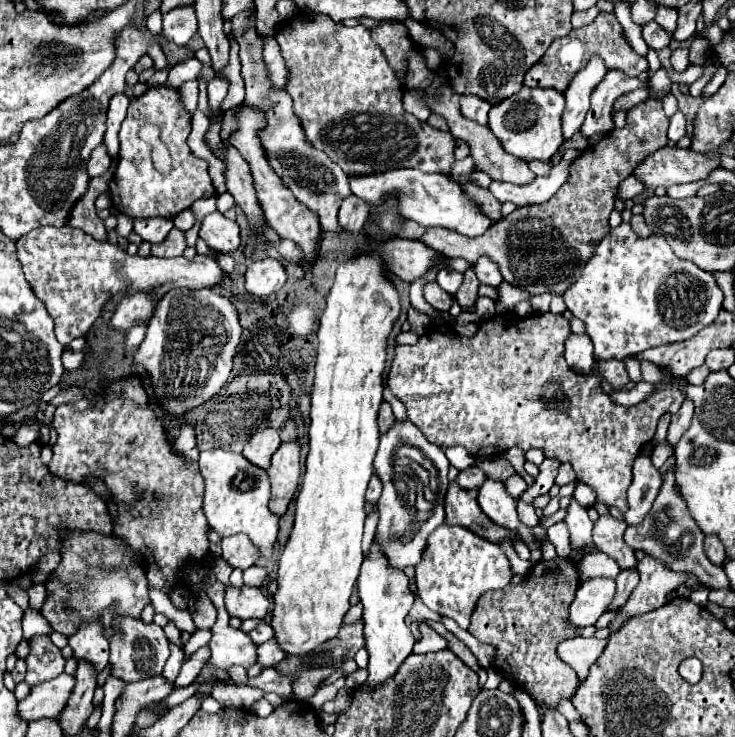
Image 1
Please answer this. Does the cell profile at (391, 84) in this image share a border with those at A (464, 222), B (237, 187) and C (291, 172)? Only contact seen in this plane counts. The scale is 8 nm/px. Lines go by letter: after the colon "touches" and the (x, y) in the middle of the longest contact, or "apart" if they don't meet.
A: touches (397, 168)
B: apart
C: touches (309, 142)

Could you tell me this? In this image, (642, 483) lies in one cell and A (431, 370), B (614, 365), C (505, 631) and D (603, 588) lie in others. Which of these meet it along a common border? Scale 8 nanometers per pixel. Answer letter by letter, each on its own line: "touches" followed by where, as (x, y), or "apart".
A: touches (631, 482)
B: apart
C: apart
D: apart

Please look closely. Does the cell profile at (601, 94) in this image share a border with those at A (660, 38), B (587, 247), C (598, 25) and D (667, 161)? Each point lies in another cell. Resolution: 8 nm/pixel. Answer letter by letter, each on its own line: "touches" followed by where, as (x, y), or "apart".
A: apart
B: touches (606, 132)
C: touches (623, 73)
D: apart

